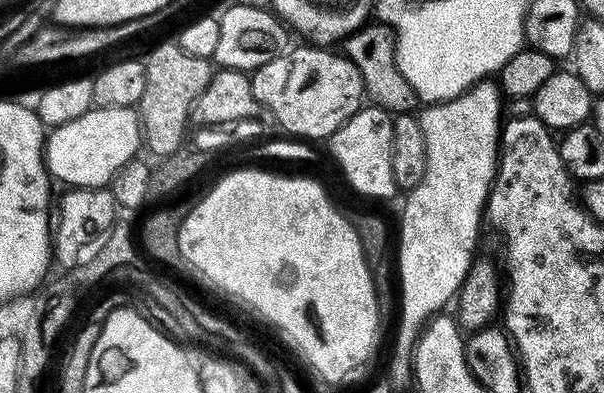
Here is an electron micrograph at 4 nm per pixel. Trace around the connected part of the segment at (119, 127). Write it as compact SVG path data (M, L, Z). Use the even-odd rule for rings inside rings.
M93 107L88 110L86 115L82 115L65 125L55 126L47 134L44 142L44 164L47 165L49 174L57 182L65 181L65 186L78 189L103 189L127 161L133 160L139 154L136 153L139 149L142 149L142 130L140 118L135 108L97 109Z

